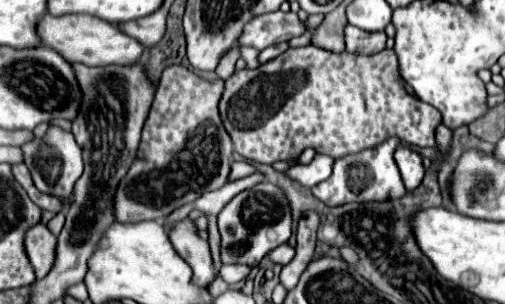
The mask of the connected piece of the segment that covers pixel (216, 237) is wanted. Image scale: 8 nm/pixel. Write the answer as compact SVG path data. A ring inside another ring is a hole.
M254 172L252 176L246 176L246 178L240 178L240 180L234 180L234 182L228 182L224 184L224 188L220 190L214 190L214 192L208 192L204 196L200 196L192 206L200 212L206 214L208 218L208 242L210 242L210 250L212 250L212 258L214 258L214 264L216 264L216 270L222 266L220 262L220 256L218 256L218 242L220 242L220 234L218 234L218 228L216 228L216 218L218 218L218 212L236 196L240 194L242 190L248 190L256 184L260 184L264 180L264 176L260 172Z

